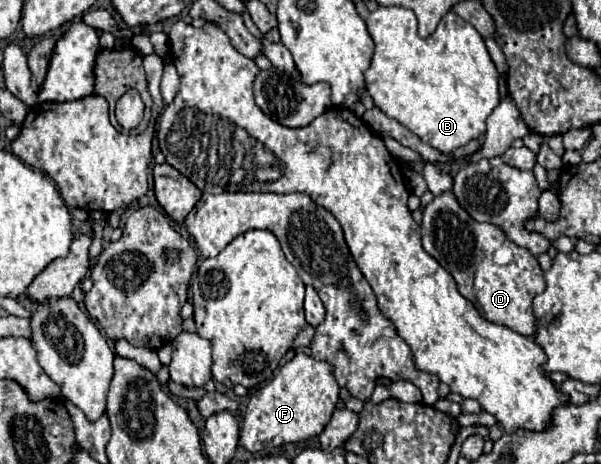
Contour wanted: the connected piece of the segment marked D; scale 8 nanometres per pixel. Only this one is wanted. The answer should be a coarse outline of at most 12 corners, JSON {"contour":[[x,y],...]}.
{"contour":[[454,194],[422,246],[486,320],[534,334],[544,272]]}

